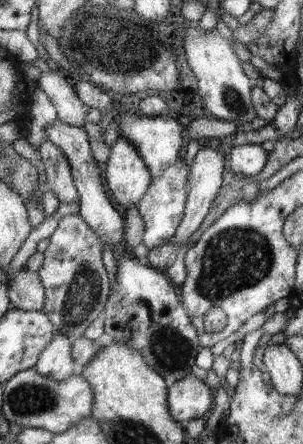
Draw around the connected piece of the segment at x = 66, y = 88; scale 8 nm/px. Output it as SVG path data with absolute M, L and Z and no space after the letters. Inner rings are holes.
M53 68L47 73L42 72L35 82L51 98L59 120L83 128L89 107L78 98L70 78L57 75Z

